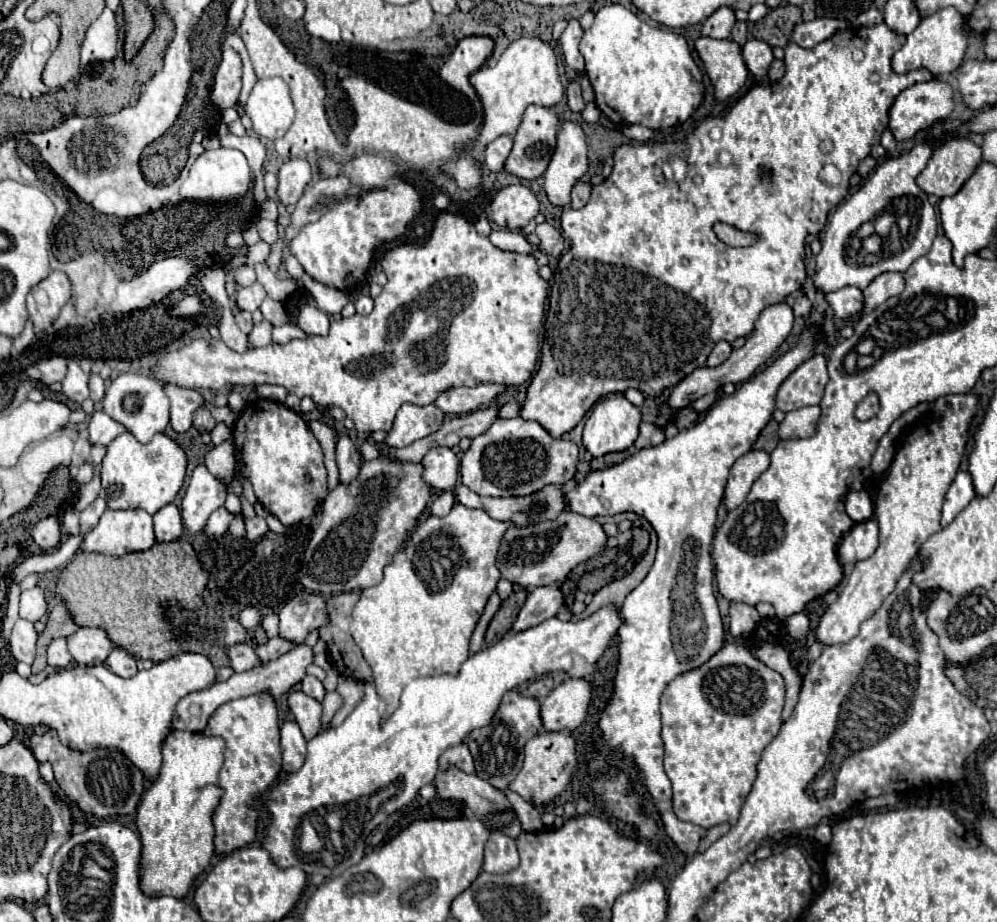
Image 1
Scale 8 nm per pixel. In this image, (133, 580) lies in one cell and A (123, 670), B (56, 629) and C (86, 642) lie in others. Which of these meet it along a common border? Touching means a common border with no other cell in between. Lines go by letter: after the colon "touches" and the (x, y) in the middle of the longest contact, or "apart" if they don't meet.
A: touches (127, 651)
B: touches (69, 611)
C: touches (101, 628)

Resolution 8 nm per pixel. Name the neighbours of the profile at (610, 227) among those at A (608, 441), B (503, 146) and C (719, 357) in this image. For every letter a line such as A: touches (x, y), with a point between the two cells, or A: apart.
A: touches (598, 400)
B: apart
C: touches (714, 346)

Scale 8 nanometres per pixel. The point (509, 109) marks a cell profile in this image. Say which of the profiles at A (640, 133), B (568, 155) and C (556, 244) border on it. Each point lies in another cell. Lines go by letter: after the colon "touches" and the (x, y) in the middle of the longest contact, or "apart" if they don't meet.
A: apart
B: apart
C: apart

